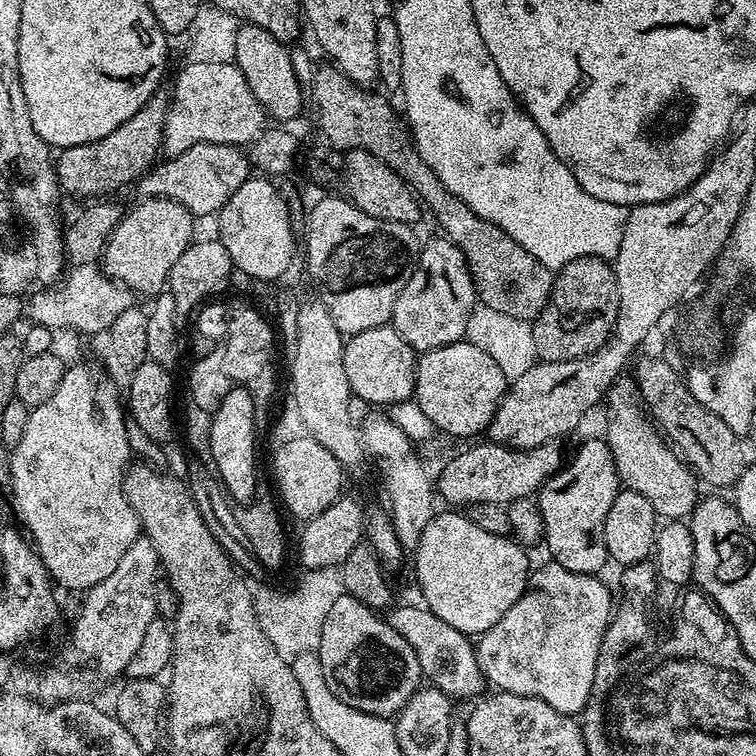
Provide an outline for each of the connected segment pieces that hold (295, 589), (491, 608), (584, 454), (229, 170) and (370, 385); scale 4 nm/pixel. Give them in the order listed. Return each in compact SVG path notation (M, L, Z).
M333 567L306 570L297 578L291 588L278 590L262 583L259 577L247 577L247 592L252 596L252 604L262 632L269 638L274 650L287 660L296 659L302 653L319 649L323 623L334 602L342 596L344 583L341 574Z
M456 510L436 514L426 530L422 531L420 544L414 551L416 557L416 580L420 583L420 592L424 595L423 603L442 622L450 622L454 630L464 633L469 638L479 637L480 633L490 630L522 598L530 584L528 556L515 539L490 534L482 526L474 526L467 515Z
M604 438L586 441L573 454L572 461L569 464L567 461L541 486L538 493L538 503L544 523L543 543L548 544L548 552L552 555L549 557L555 563L574 574L586 574L587 576L603 573L603 568L609 567L610 561L606 550L606 538L604 537L606 514L610 514L610 505L614 503L614 498L621 490L620 475L614 466L614 458L608 448L608 441Z
M199 144L177 156L161 159L138 181L140 196L172 199L196 218L219 213L220 208L250 178L248 157L235 144Z
M391 326L362 330L347 337L344 346L346 382L350 382L350 390L357 401L385 406L400 404L403 400L413 399L417 359L418 353Z

